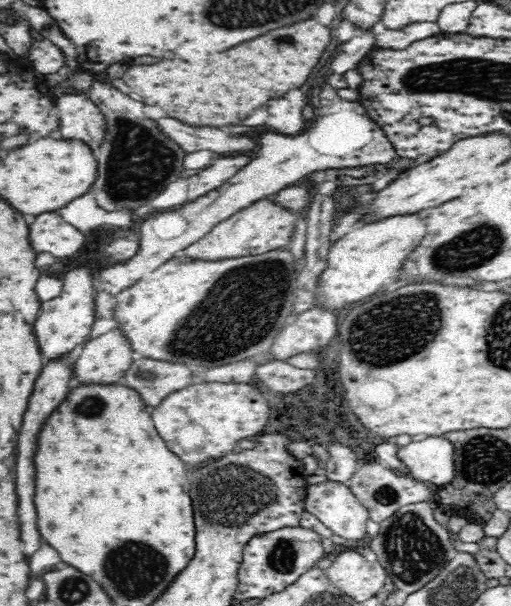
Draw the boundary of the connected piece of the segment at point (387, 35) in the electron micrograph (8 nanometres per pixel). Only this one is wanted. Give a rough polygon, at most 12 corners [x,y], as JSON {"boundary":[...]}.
{"boundary":[[426,21],[384,29],[375,46],[406,49],[441,29]]}

